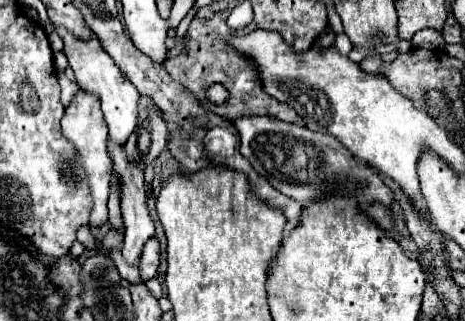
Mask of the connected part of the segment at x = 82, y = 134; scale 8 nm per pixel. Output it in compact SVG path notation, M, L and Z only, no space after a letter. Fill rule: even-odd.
M80 91L74 101L70 103L70 107L66 109L66 115L62 117L62 133L64 137L74 145L82 167L86 169L88 175L88 185L90 185L90 195L92 195L92 209L90 209L90 221L88 225L92 229L104 225L108 221L108 193L110 193L110 173L112 173L112 159L108 157L106 151L106 137L108 137L108 129L104 125L102 119L102 111L98 105L98 97L96 95L88 95L84 91Z

